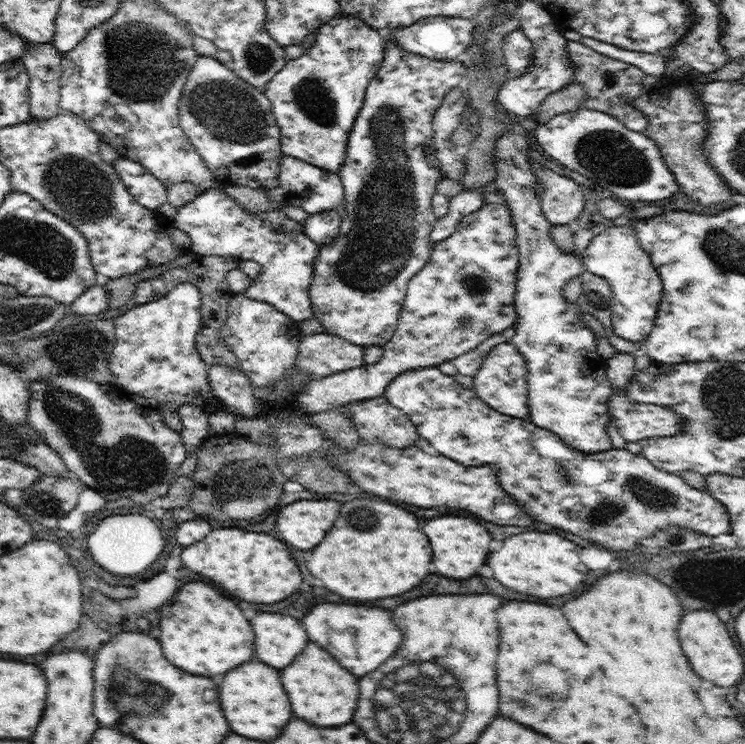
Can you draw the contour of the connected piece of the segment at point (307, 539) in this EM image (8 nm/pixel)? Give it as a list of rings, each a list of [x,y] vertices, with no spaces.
[[[297,500],[278,512],[276,528],[282,540],[298,550],[316,548],[338,518],[336,500]]]

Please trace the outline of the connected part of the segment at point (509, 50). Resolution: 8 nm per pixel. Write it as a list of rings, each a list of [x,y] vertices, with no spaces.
[[[520,28],[503,38],[502,52],[509,70],[509,78],[520,76],[533,64],[533,44]]]

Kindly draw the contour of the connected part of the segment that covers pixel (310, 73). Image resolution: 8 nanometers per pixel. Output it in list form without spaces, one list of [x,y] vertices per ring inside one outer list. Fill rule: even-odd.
[[[352,15],[336,16],[316,30],[314,45],[298,58],[288,60],[284,68],[265,86],[271,109],[279,126],[284,155],[303,160],[332,174],[340,174],[347,151],[347,142],[354,121],[364,104],[370,80],[376,76],[385,55],[386,40],[378,30]]]

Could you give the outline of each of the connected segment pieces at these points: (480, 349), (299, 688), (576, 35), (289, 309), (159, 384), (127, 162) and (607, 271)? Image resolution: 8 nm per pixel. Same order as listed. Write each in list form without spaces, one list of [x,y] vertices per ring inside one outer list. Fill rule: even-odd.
[[[508,327],[504,332],[490,336],[484,342],[481,342],[476,348],[453,358],[451,362],[456,366],[460,374],[474,376],[482,366],[486,355],[498,344],[510,341],[515,335],[515,327]]]
[[[308,642],[304,652],[300,652],[294,658],[294,664],[286,666],[282,672],[282,684],[288,692],[292,712],[298,718],[304,718],[306,722],[318,724],[318,726],[342,726],[352,722],[356,702],[358,702],[358,678],[346,672],[324,648],[320,648],[314,642]]]
[[[560,29],[560,31],[566,40],[585,44],[600,54],[633,64],[643,70],[646,75],[657,76],[658,80],[665,74],[667,61],[663,54],[626,50],[595,38],[582,36],[578,31],[572,29]]]
[[[219,186],[202,192],[196,196],[193,202],[182,206],[181,209],[177,210],[174,219],[176,228],[190,238],[190,251],[199,258],[231,255],[232,258],[239,260],[253,260],[254,264],[259,267],[259,271],[251,279],[251,285],[243,292],[246,297],[273,305],[280,312],[287,314],[294,322],[314,317],[309,288],[314,276],[314,261],[321,246],[306,236],[302,223],[291,220],[281,209],[276,208],[250,214]]]
[[[191,282],[174,283],[164,298],[144,305],[129,307],[115,322],[115,345],[109,360],[110,372],[117,384],[135,395],[143,396],[150,404],[168,405],[177,409],[190,403],[202,407],[209,416],[228,411],[225,404],[212,392],[207,366],[199,357],[196,348],[197,334],[204,326],[201,324],[201,292]]]
[[[121,156],[112,166],[128,193],[142,207],[156,211],[167,202],[167,188],[147,172],[142,164]]]
[[[612,226],[594,236],[585,248],[583,266],[588,272],[606,279],[612,289],[612,326],[617,337],[633,343],[645,343],[655,323],[662,300],[663,284],[651,263],[650,255],[640,246],[631,226]]]

